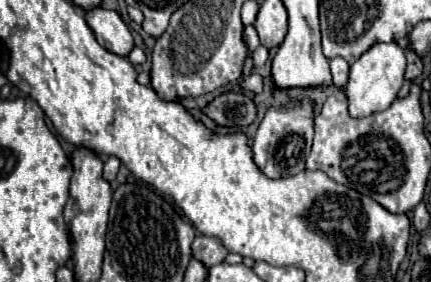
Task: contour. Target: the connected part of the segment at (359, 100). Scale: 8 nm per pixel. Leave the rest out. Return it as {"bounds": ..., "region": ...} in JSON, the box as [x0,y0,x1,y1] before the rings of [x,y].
{"bounds":[345,42,405,118],"region":[[[395,42],[375,44],[349,70],[349,80],[345,86],[349,116],[365,118],[389,108],[403,86],[403,74],[405,74],[405,50]]]}

